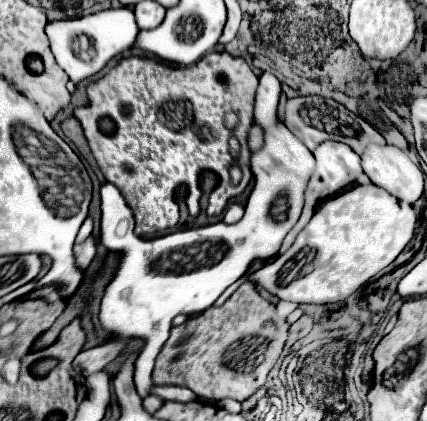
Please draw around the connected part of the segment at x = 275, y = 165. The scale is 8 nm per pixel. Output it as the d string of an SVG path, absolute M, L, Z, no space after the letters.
M273 124L273 126L269 126L269 130L265 130L263 148L259 152L253 152L253 156L251 156L251 170L253 170L253 176L255 176L255 184L253 184L249 202L245 206L245 216L237 224L227 226L223 222L217 222L217 224L211 224L211 226L193 228L193 230L179 230L179 232L159 236L159 238L151 238L151 240L143 240L143 238L133 234L135 220L133 220L131 208L125 204L119 188L111 182L105 182L101 186L99 238L103 246L107 246L107 250L121 252L121 264L119 264L115 280L109 284L109 290L105 290L105 294L103 294L99 320L101 328L111 338L135 336L135 338L145 340L145 353L139 354L133 375L137 392L143 398L149 394L149 388L153 386L151 375L155 359L165 340L167 340L167 336L169 336L171 320L177 314L187 314L187 316L193 314L195 316L195 314L203 312L205 308L213 306L215 300L249 270L253 260L271 260L279 254L283 238L297 224L297 220L301 216L303 190L305 190L309 176L313 174L313 168L315 168L315 158L309 152L309 148L297 136L293 136L285 126Z

